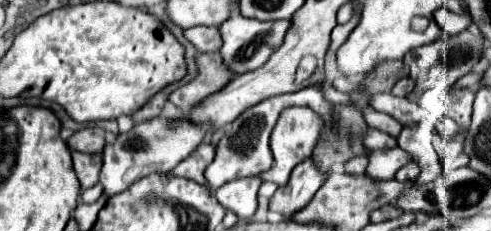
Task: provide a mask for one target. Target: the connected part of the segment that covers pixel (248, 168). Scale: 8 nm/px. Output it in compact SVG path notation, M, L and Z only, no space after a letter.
M311 84L305 86L303 90L297 92L289 92L289 94L279 94L279 96L271 96L251 108L247 108L233 124L225 126L217 144L217 154L215 160L205 168L205 178L211 184L211 188L219 188L229 180L241 178L241 176L257 176L261 172L265 172L267 168L271 168L271 132L281 116L281 112L285 108L291 106L299 106L299 108L311 108L321 120L323 120L323 128L325 130L335 130L337 126L337 116L335 116L335 106L331 102L325 100L321 84Z

